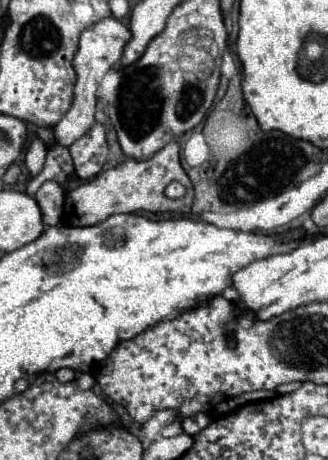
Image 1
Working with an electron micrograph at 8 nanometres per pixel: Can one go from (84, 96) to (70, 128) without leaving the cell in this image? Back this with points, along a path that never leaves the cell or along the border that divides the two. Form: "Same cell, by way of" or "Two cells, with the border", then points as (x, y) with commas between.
Same cell, by way of (74, 121)

